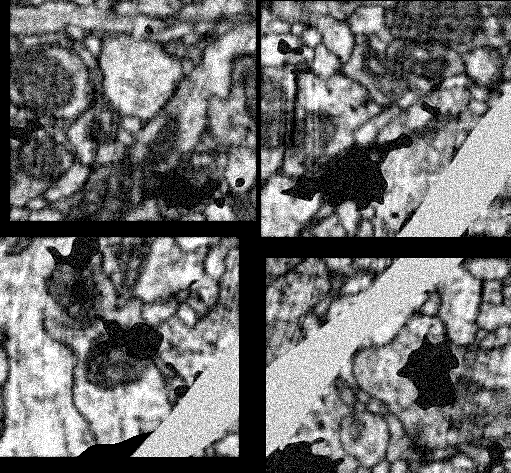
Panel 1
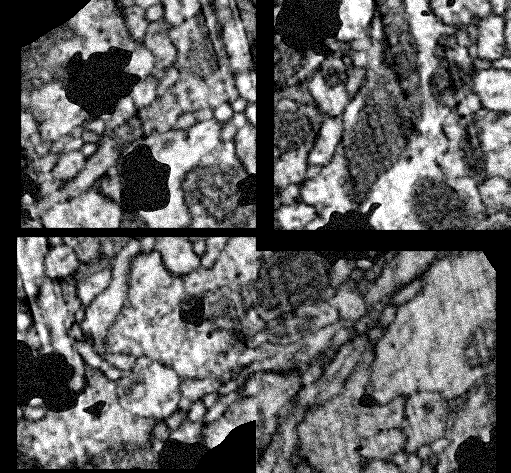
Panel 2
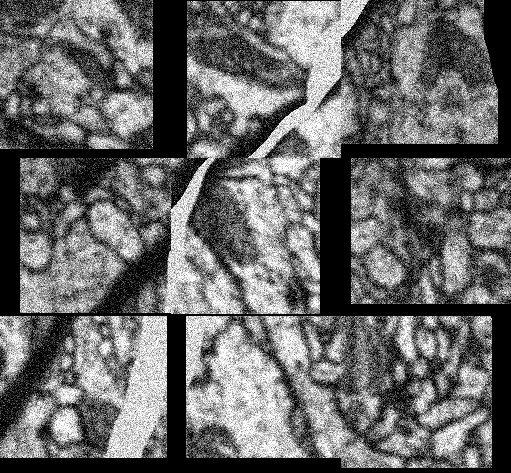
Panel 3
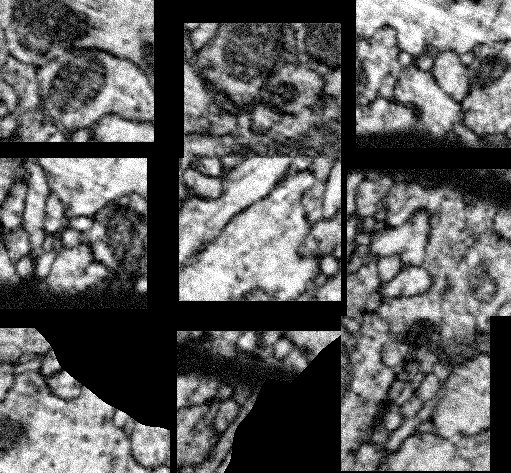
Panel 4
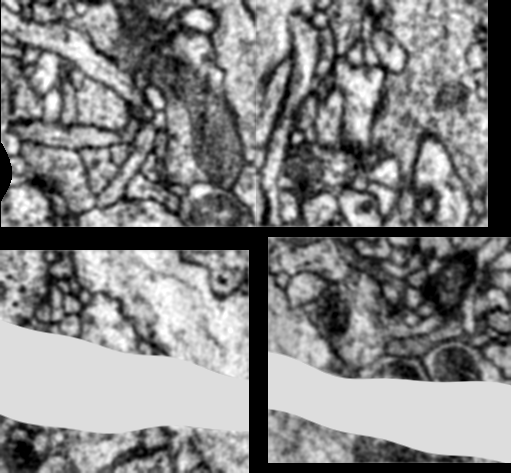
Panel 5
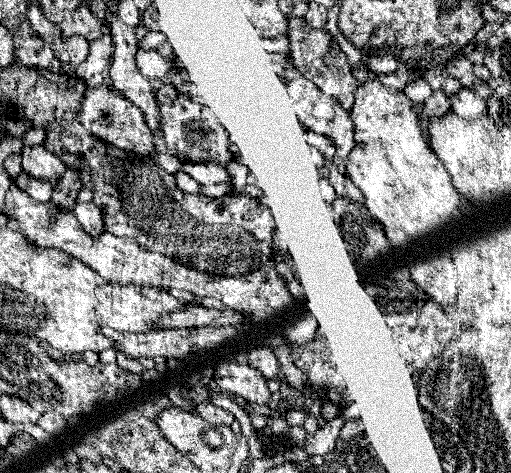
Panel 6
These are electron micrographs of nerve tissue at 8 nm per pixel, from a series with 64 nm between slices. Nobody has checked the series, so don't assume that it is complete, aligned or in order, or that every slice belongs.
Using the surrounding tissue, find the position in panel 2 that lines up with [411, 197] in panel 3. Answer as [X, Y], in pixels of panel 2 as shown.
[186, 55]

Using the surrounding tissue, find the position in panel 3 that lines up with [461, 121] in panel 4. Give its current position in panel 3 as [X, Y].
[110, 138]

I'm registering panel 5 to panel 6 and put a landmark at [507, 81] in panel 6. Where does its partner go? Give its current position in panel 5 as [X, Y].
[32, 449]

